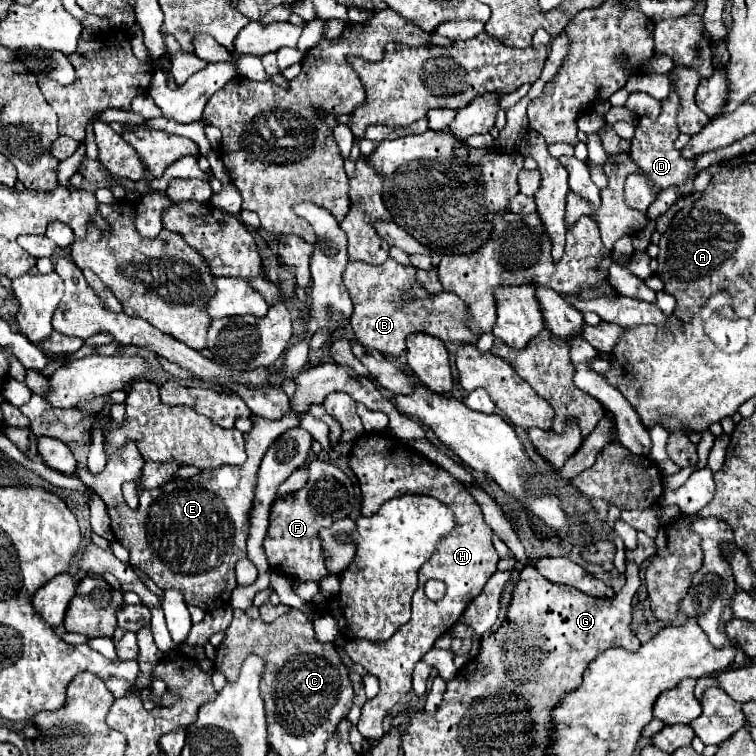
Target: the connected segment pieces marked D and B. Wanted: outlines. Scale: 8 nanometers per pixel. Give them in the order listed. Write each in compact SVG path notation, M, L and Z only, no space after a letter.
M672 68L668 72L670 78L670 96L660 100L662 110L658 114L656 120L648 118L648 116L640 116L636 122L636 134L632 138L632 150L630 156L632 160L636 160L636 166L640 168L640 172L632 172L626 178L624 184L624 196L630 208L636 208L640 212L646 212L646 208L654 202L658 190L666 190L666 188L676 188L676 192L680 196L688 196L694 190L694 176L696 176L696 158L684 158L680 150L674 148L674 140L678 138L680 130L676 124L678 112L680 112L680 96L674 90L676 84L676 70Z
M388 258L380 266L350 260L346 266L346 272L344 272L344 286L352 298L352 304L354 304L354 314L350 318L350 326L354 330L356 342L368 350L378 350L384 356L400 356L406 350L408 334L414 334L414 332L424 332L428 336L440 338L442 342L454 342L454 346L460 342L476 342L478 340L478 334L468 326L470 324L470 308L452 292L440 292L436 296L426 294L418 286L416 268L412 268L412 266L402 266L402 264L394 262L392 258Z

